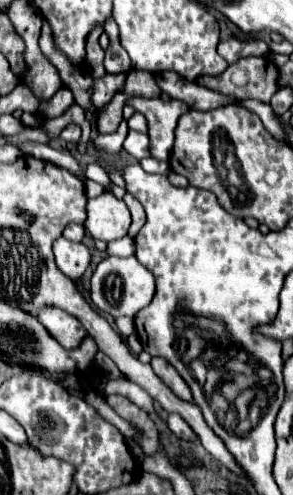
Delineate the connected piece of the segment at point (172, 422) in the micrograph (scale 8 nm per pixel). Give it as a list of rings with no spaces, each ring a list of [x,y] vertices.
[[[170,413],[170,417],[168,417],[168,427],[170,427],[170,431],[172,431],[178,439],[196,441],[196,433],[190,429],[190,425],[188,425],[178,413]]]

